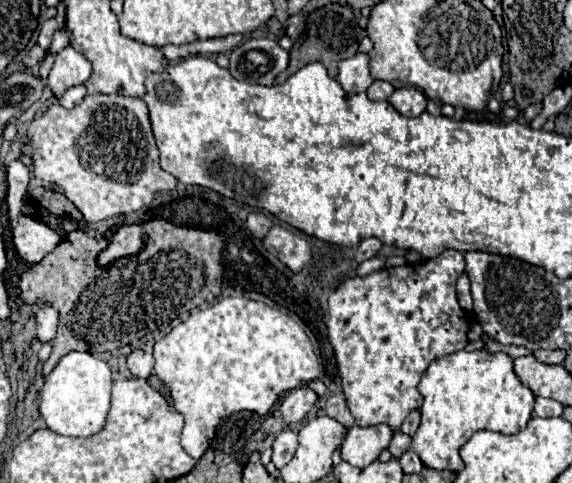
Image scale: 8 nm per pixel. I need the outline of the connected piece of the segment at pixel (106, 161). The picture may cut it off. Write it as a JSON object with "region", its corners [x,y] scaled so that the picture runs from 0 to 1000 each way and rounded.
{"region":[[[150,195],[147,211],[136,215],[133,224],[126,228],[115,228],[108,224],[105,215],[91,215],[70,244],[63,244],[52,265],[49,265],[49,282],[52,282],[52,298],[45,302],[45,315],[56,319],[56,335],[59,335],[59,360],[80,377],[91,377],[98,385],[105,385],[112,393],[112,406],[147,443],[147,455],[154,464],[164,464],[164,460],[178,460],[185,451],[196,451],[196,447],[217,447],[217,443],[227,443],[227,439],[238,439],[245,435],[248,427],[259,427],[266,414],[269,414],[269,402],[276,398],[276,306],[273,306],[273,290],[266,282],[266,269],[262,269],[262,253],[259,253],[259,224],[255,215],[245,207],[245,203],[227,203],[227,199],[213,199],[213,195]]]}

